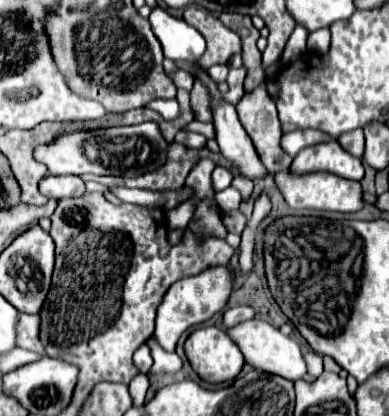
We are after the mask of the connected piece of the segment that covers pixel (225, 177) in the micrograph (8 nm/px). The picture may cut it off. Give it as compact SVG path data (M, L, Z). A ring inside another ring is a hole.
M216 167L214 171L212 171L212 189L214 191L222 191L222 189L226 189L230 183L232 183L232 173L228 171L228 169L224 169L224 167Z

